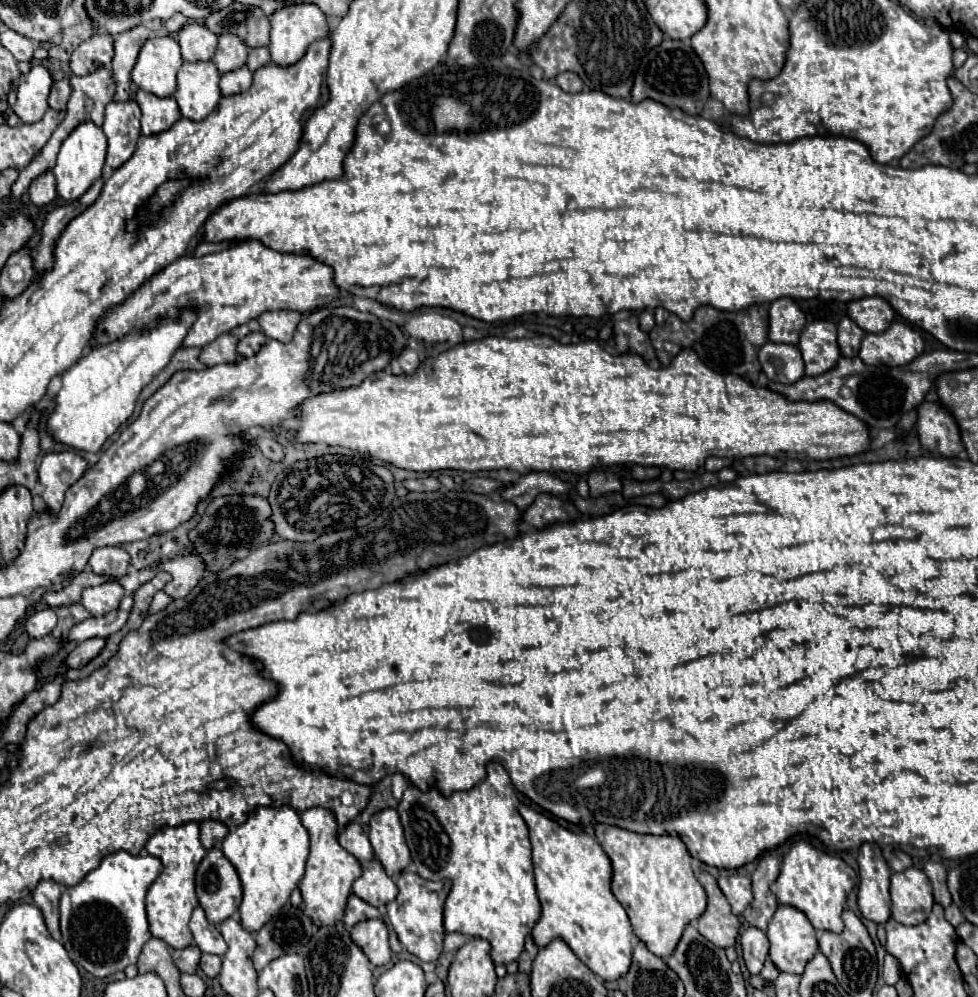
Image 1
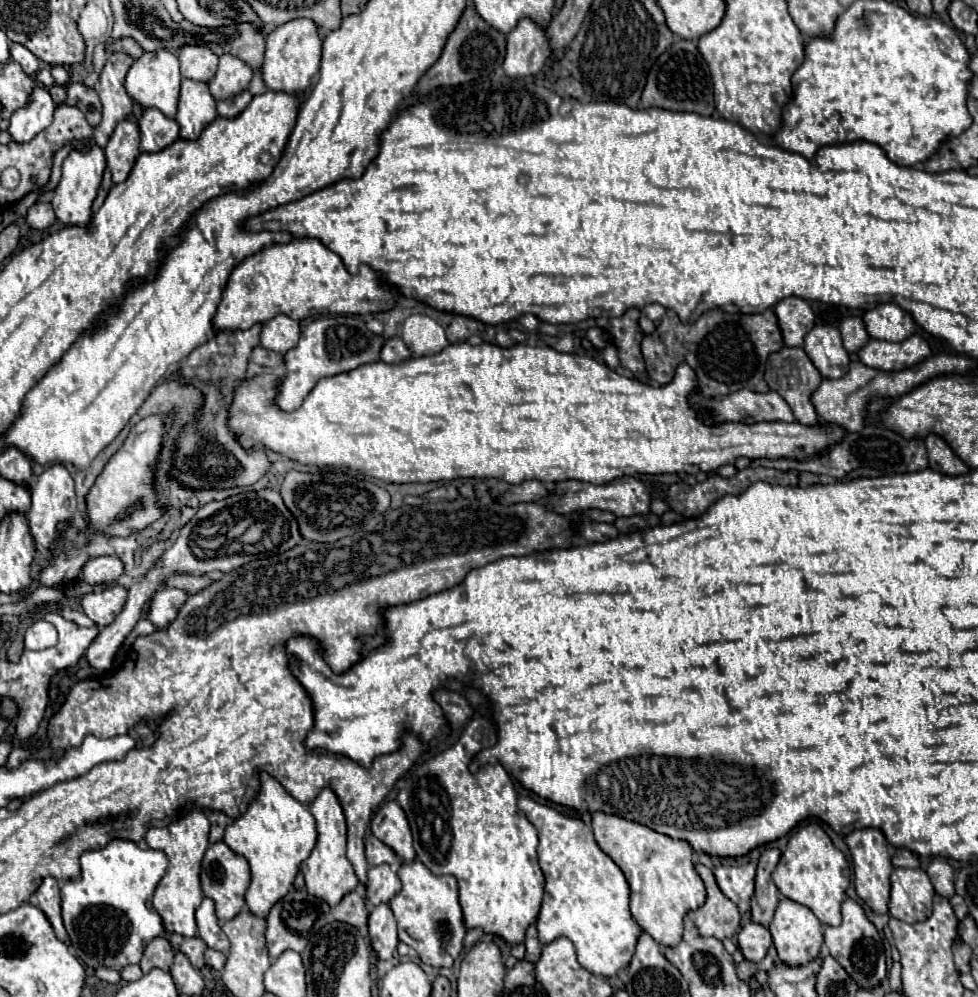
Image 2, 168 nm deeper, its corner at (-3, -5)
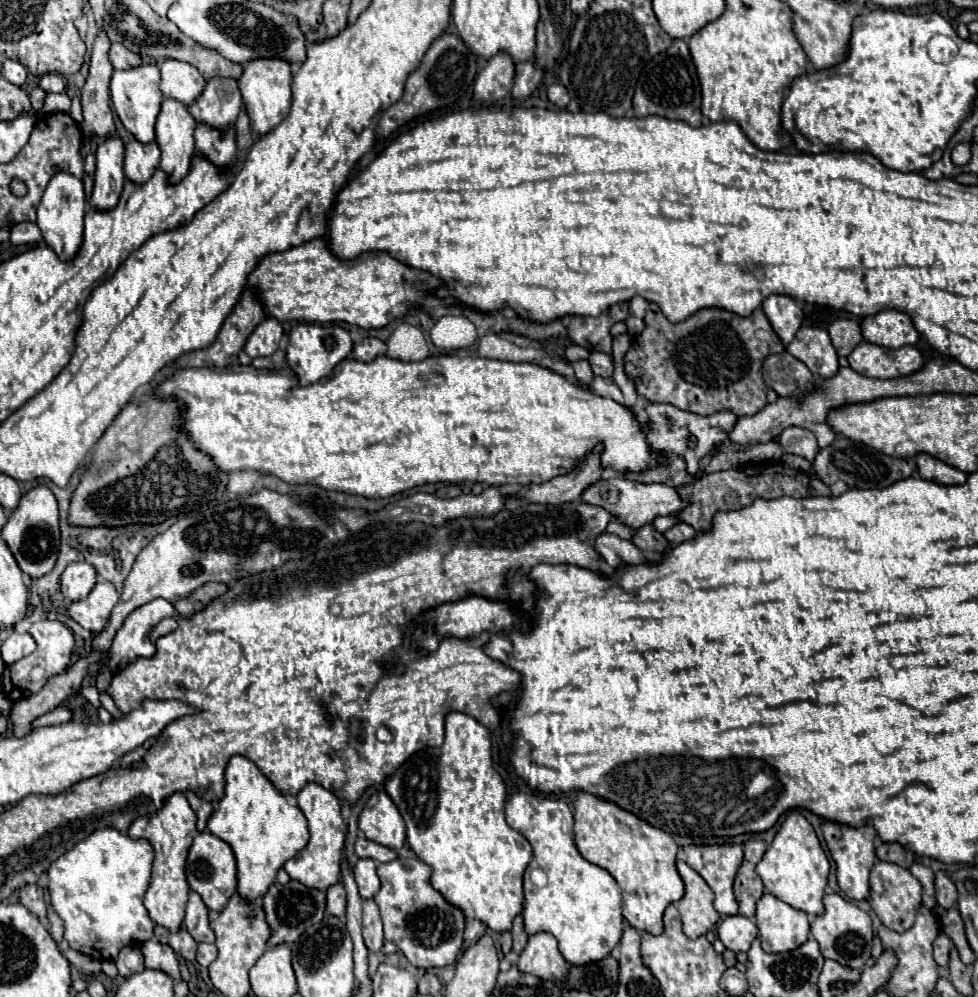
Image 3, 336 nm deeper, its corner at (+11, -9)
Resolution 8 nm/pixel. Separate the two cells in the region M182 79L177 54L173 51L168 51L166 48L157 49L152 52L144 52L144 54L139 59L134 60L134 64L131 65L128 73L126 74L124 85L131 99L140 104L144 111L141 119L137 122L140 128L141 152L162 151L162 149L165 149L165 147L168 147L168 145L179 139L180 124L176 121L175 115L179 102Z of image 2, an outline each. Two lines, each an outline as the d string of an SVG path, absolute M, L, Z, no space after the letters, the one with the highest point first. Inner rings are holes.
M163 48L144 52L139 59L134 60L134 64L126 74L124 85L131 99L140 104L142 108L155 107L167 117L175 118L182 79L177 54Z
M155 107L143 108L140 128L140 150L148 152L162 151L179 139L180 124L175 118L167 117Z

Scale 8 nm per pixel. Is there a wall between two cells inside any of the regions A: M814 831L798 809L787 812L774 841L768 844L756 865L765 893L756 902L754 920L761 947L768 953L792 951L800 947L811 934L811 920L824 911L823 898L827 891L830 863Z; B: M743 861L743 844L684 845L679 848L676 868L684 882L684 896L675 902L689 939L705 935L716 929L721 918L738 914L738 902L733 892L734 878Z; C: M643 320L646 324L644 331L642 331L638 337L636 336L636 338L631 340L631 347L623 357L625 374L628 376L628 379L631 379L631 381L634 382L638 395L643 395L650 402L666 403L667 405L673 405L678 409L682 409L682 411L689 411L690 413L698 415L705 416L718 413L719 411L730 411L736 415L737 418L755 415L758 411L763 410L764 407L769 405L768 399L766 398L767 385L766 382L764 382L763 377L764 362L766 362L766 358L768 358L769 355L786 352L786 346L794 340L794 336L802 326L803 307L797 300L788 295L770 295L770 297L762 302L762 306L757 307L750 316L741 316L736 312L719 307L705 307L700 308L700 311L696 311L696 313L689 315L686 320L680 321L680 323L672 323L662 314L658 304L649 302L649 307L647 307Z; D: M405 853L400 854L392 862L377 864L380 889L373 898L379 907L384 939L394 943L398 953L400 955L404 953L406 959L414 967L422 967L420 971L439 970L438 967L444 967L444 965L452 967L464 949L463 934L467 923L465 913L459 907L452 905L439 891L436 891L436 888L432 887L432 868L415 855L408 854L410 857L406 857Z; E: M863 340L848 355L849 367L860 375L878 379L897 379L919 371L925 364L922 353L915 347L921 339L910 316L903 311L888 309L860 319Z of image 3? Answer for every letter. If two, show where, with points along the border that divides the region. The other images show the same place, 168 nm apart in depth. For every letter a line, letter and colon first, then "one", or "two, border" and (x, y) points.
A: two, border (765, 891), (767, 890), (794, 907), (801, 909), (811, 919)
B: two, border (678, 858), (687, 863), (713, 892), (712, 904), (721, 917)
C: two, border (762, 307), (765, 318), (785, 346)
D: one
E: two, border (863, 340), (866, 339), (875, 344), (892, 348), (905, 344), (912, 344), (914, 346)

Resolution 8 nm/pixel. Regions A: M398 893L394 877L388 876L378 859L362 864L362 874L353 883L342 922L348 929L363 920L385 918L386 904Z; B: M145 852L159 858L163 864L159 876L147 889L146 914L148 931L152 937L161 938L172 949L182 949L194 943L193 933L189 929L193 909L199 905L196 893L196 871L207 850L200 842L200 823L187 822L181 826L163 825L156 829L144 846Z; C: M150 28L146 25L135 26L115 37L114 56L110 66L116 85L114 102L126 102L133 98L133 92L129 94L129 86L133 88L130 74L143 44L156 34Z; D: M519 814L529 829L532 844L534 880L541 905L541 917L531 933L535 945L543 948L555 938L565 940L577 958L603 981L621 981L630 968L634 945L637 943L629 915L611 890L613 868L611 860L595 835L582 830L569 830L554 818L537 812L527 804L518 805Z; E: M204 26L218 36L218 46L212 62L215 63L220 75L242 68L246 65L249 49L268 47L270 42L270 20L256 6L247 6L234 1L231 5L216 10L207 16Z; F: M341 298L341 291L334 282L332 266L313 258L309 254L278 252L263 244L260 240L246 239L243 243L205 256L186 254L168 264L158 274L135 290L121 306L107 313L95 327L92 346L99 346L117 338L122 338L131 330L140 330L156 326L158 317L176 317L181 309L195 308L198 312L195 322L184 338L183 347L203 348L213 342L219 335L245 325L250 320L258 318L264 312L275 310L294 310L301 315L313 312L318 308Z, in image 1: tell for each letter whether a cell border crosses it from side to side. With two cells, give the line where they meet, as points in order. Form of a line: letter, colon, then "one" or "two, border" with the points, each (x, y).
A: two, border (352, 893), (358, 895), (382, 912)
B: one
C: one
D: one
E: two, border (218, 37), (223, 33), (233, 33), (250, 48)
F: one

